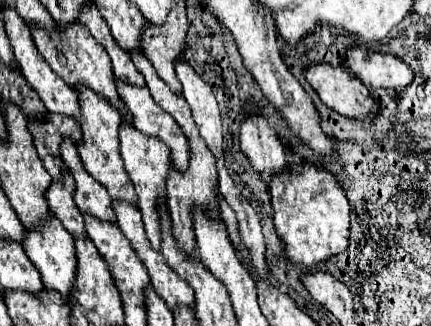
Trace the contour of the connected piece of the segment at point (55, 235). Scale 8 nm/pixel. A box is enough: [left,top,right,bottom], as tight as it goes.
[22,217,76,297]

